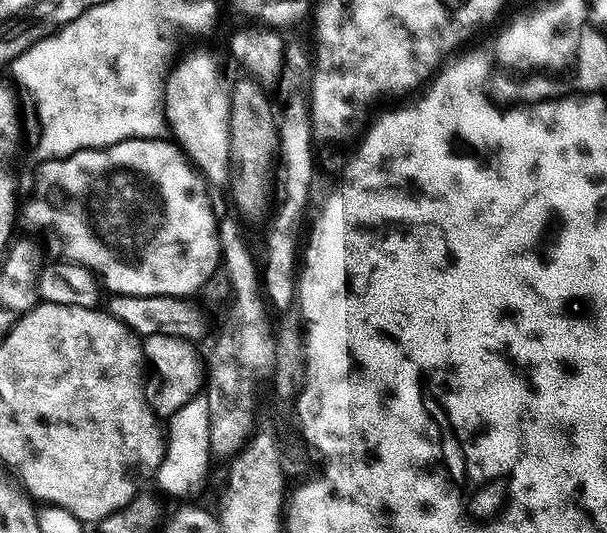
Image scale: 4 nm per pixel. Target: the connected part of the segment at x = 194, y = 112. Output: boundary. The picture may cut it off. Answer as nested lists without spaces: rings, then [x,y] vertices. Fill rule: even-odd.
[[[193,52],[178,59],[165,78],[165,123],[178,148],[189,158],[189,163],[205,177],[210,185],[228,185],[231,180],[231,134],[229,133],[230,89],[221,77],[221,64],[209,52]]]

